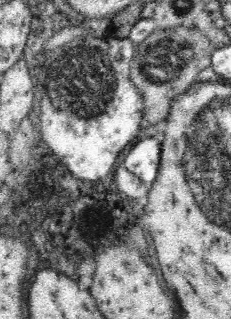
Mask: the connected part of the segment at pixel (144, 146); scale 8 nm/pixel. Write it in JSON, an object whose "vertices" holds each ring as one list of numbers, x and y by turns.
{"vertices":[[152,137,142,138,124,157,124,167,137,175,144,183,152,183,159,169,161,143]]}

